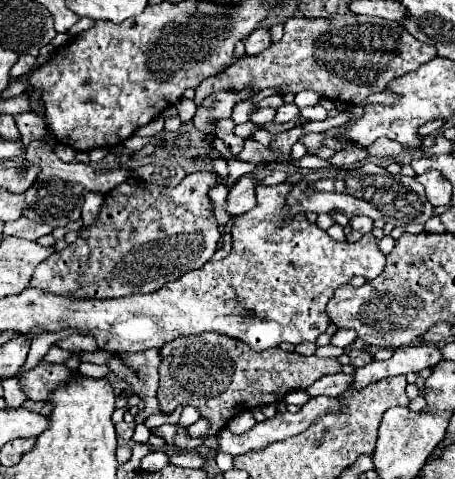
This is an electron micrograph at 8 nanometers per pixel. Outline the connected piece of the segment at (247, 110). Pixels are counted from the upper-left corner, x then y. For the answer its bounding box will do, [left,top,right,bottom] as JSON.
[231,89,279,125]

